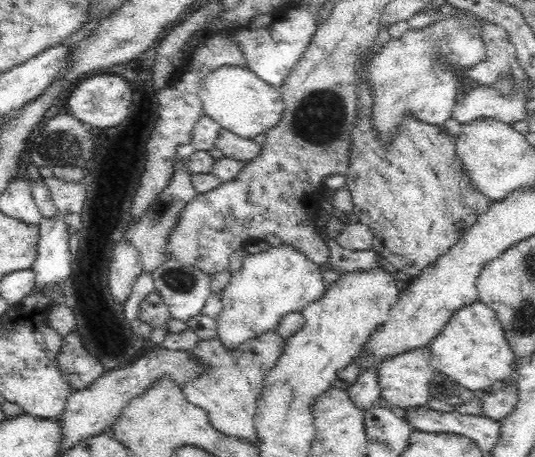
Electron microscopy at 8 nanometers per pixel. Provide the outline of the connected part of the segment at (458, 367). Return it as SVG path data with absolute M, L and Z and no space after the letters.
M479 300L454 313L441 333L427 346L431 351L431 368L471 391L485 391L499 380L513 379L516 376L514 352L493 310Z

